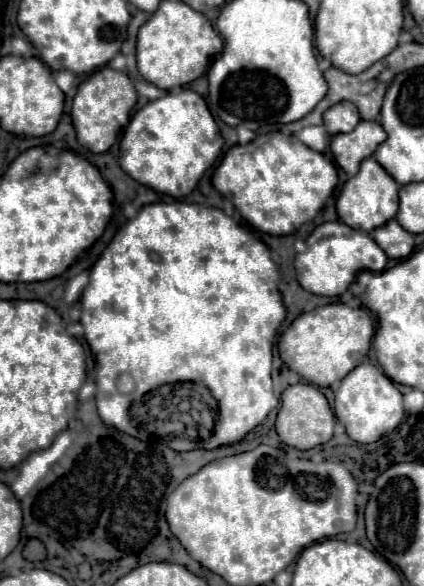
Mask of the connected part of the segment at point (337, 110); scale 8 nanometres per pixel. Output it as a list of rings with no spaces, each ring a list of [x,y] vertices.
[[[341,101],[323,113],[323,121],[325,121],[325,129],[329,131],[329,135],[337,135],[337,133],[353,131],[355,125],[361,121],[361,117],[353,103]]]

